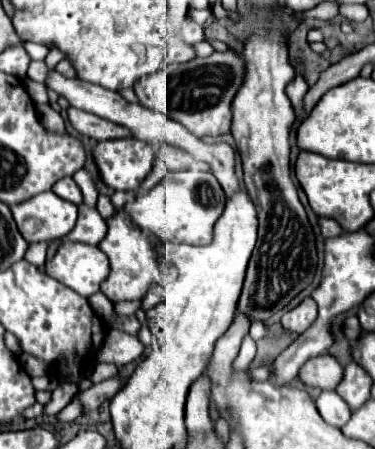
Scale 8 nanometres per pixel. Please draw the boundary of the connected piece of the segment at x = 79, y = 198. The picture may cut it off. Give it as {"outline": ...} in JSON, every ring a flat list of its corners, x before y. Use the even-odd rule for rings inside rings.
{"outline":[[65,178,65,180,59,180,55,186,53,186,53,192,73,204,81,204,83,202,83,194,79,190,79,186,75,184,73,178]]}

